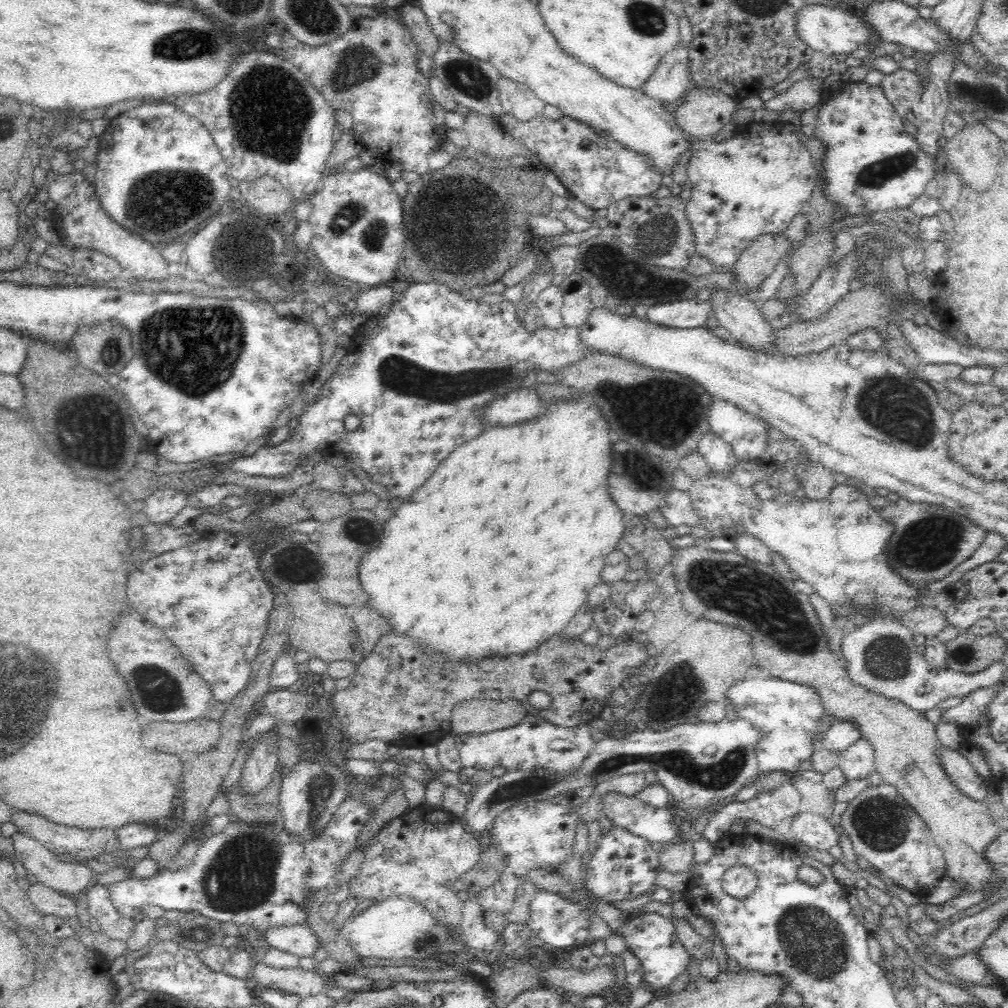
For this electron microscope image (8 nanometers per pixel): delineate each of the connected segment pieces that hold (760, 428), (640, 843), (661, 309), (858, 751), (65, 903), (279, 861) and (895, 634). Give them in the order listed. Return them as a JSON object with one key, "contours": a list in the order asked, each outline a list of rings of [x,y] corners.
{"contours":[[[[712,400],[714,404],[708,410],[712,431],[725,440],[736,459],[748,462],[760,459],[768,444],[769,426],[730,402]]],[[[613,826],[605,837],[602,836],[598,848],[592,855],[585,874],[587,888],[608,903],[634,900],[646,890],[654,888],[654,877],[660,866],[657,853],[647,840],[628,830]]],[[[678,300],[648,307],[645,320],[662,328],[698,328],[706,324],[708,310],[711,311],[708,300]]],[[[860,738],[839,755],[837,767],[842,770],[846,780],[864,780],[876,772],[873,754],[870,744]]],[[[35,883],[26,888],[25,897],[43,917],[54,914],[65,920],[68,925],[78,926],[79,919],[76,914],[75,902],[59,892],[46,888],[43,884]]],[[[350,792],[326,824],[322,836],[308,844],[291,838],[281,824],[253,826],[228,824],[223,833],[201,838],[201,846],[188,864],[177,870],[164,868],[154,876],[139,879],[130,875],[122,881],[104,885],[111,903],[124,916],[159,906],[164,910],[196,912],[219,922],[254,925],[264,940],[264,931],[278,926],[305,924],[303,902],[312,889],[324,889],[354,842],[371,812],[359,800],[361,792]]],[[[898,615],[876,617],[860,623],[841,638],[840,655],[848,678],[870,694],[877,694],[886,700],[897,700],[921,713],[932,710],[948,697],[970,696],[970,692],[975,689],[1003,684],[1002,676],[1006,667],[1001,662],[994,663],[982,672],[974,672],[973,675],[964,675],[950,669],[935,671],[927,663],[926,655],[918,652],[914,634],[901,622]]]]}

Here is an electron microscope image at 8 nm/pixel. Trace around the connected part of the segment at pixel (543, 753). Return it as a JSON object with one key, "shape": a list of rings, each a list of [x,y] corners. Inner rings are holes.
{"shape":[[[530,715],[523,718],[518,726],[502,731],[481,736],[455,737],[455,744],[464,768],[490,771],[493,768],[504,768],[505,772],[545,770],[550,774],[560,775],[580,768],[586,756],[595,747],[586,724],[564,728],[550,724],[547,720],[538,718],[538,716]],[[566,744],[572,744],[572,748],[566,748]]]}

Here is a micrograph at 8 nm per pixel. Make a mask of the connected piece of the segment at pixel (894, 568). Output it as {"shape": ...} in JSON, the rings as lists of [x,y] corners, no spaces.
{"shape":[[[899,499],[878,510],[882,521],[892,525],[894,529],[884,550],[886,564],[890,564],[889,569],[894,574],[914,587],[914,591],[924,590],[931,583],[941,582],[946,576],[950,576],[962,562],[966,562],[978,550],[988,534],[968,519],[962,518],[960,514],[954,514],[942,506],[924,506],[922,503]]]}

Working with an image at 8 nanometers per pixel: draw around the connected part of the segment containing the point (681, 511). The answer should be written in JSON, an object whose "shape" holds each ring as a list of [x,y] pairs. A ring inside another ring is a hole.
{"shape":[[[672,488],[664,496],[664,501],[662,501],[659,510],[669,526],[678,527],[685,525],[691,528],[700,525],[689,493]]]}

